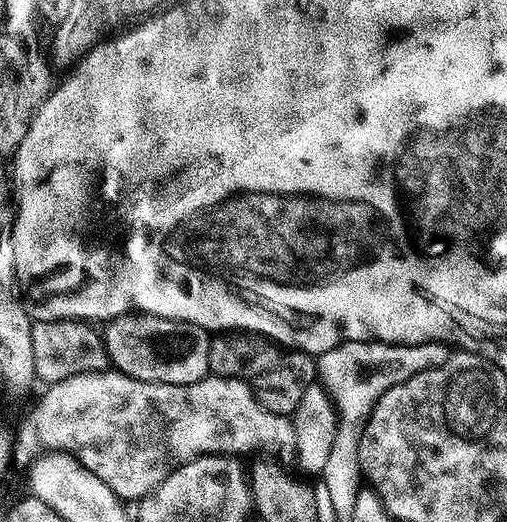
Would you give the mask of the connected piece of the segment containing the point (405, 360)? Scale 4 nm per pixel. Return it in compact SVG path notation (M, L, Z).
M432 340L426 344L383 344L377 341L343 343L325 351L316 359L319 382L334 404L334 411L342 424L342 431L358 427L372 412L375 402L391 386L407 382L423 370L438 368L450 363L450 345Z

